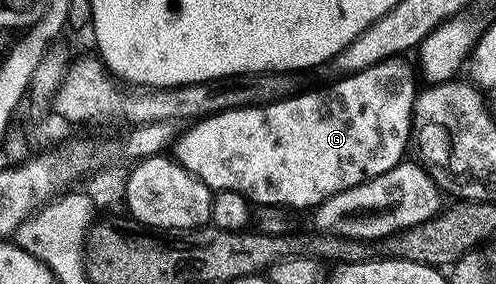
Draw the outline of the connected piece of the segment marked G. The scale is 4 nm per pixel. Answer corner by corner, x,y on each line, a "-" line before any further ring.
392,59
383,61
380,65
362,69
360,73
349,73
340,76
338,79
335,79
335,82
324,93
303,93
303,91
299,91
290,97
284,98
282,101
275,101
271,104
248,105
247,108
229,109
223,113
215,113
204,117
202,120
196,120
194,123
188,124
186,126
188,129
183,134
180,132
176,136
173,144
173,156
181,167
185,167
185,171
189,171
194,177
201,179
213,191
220,189
237,191
241,195
245,195
247,200
256,206
284,205
292,211
307,208
307,210
310,210
312,207
320,205
322,201
328,201
334,193
340,193
349,187
368,181
371,177
381,175
404,160
406,153
403,152
406,151
407,145
409,149
409,142
413,137
411,112
415,109
415,94
417,92
415,75
417,79
416,70
411,70
411,65
407,62
407,59

